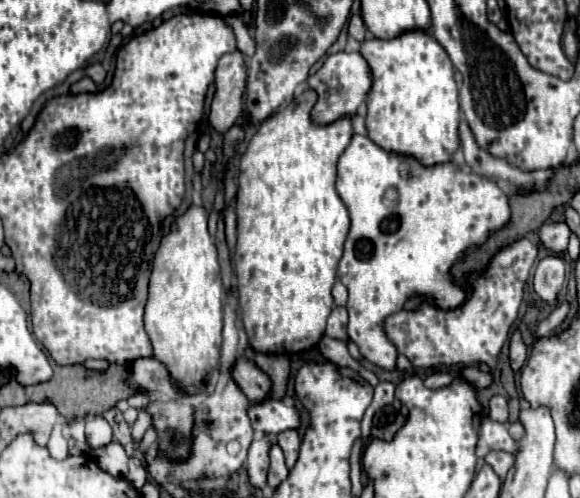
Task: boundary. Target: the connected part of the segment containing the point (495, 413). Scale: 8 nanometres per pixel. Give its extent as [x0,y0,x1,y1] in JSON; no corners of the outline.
[490,395,508,423]

